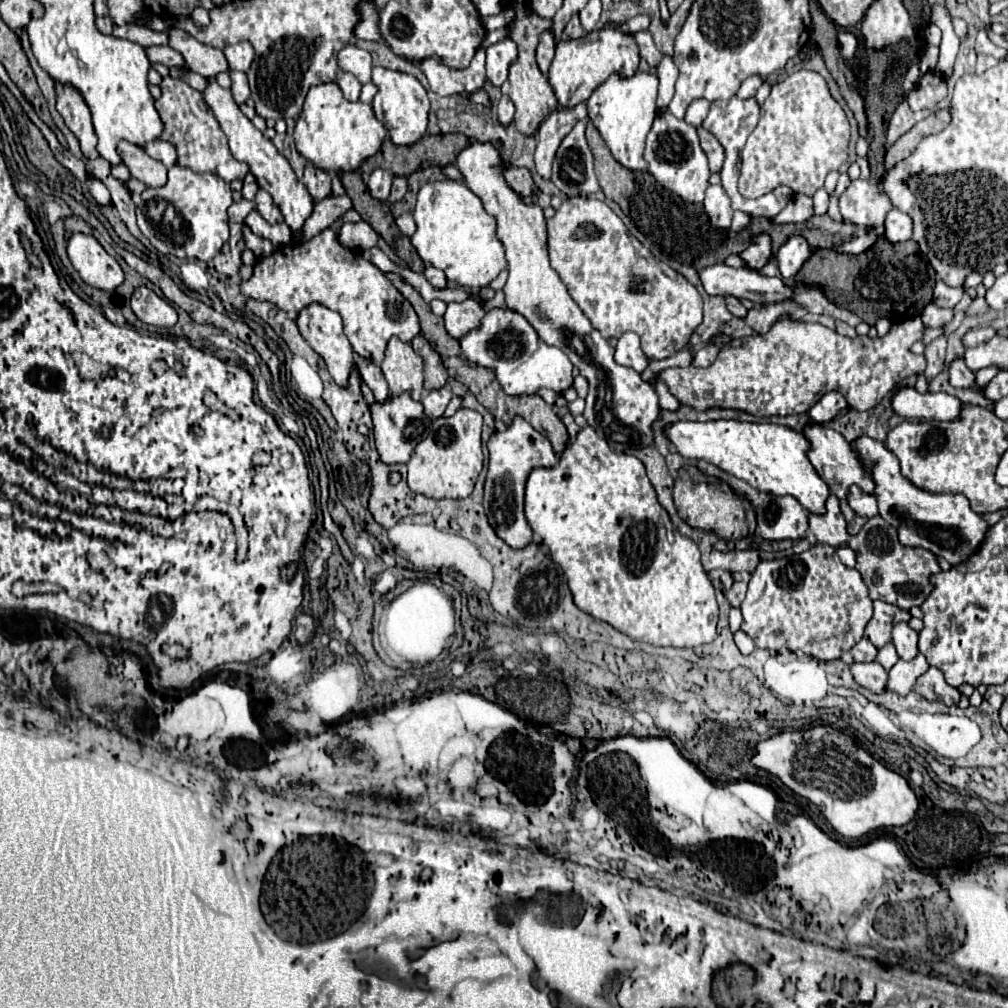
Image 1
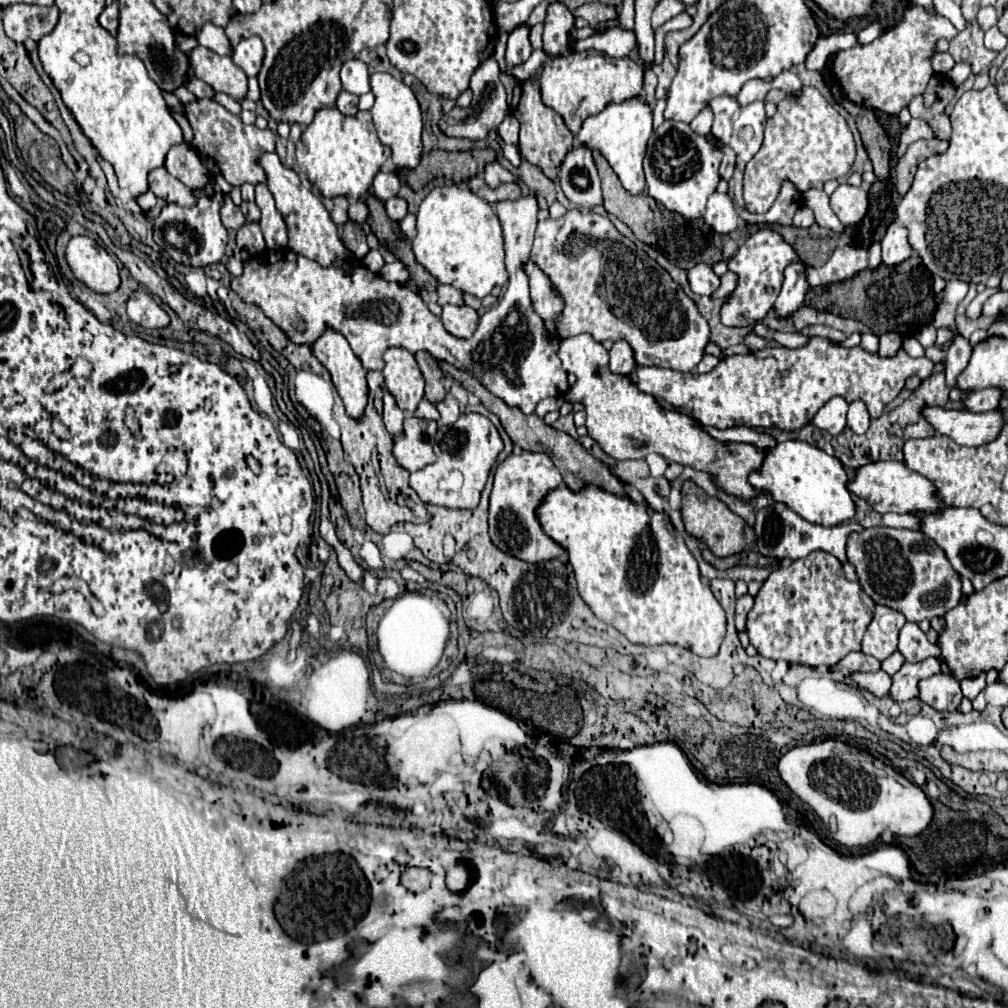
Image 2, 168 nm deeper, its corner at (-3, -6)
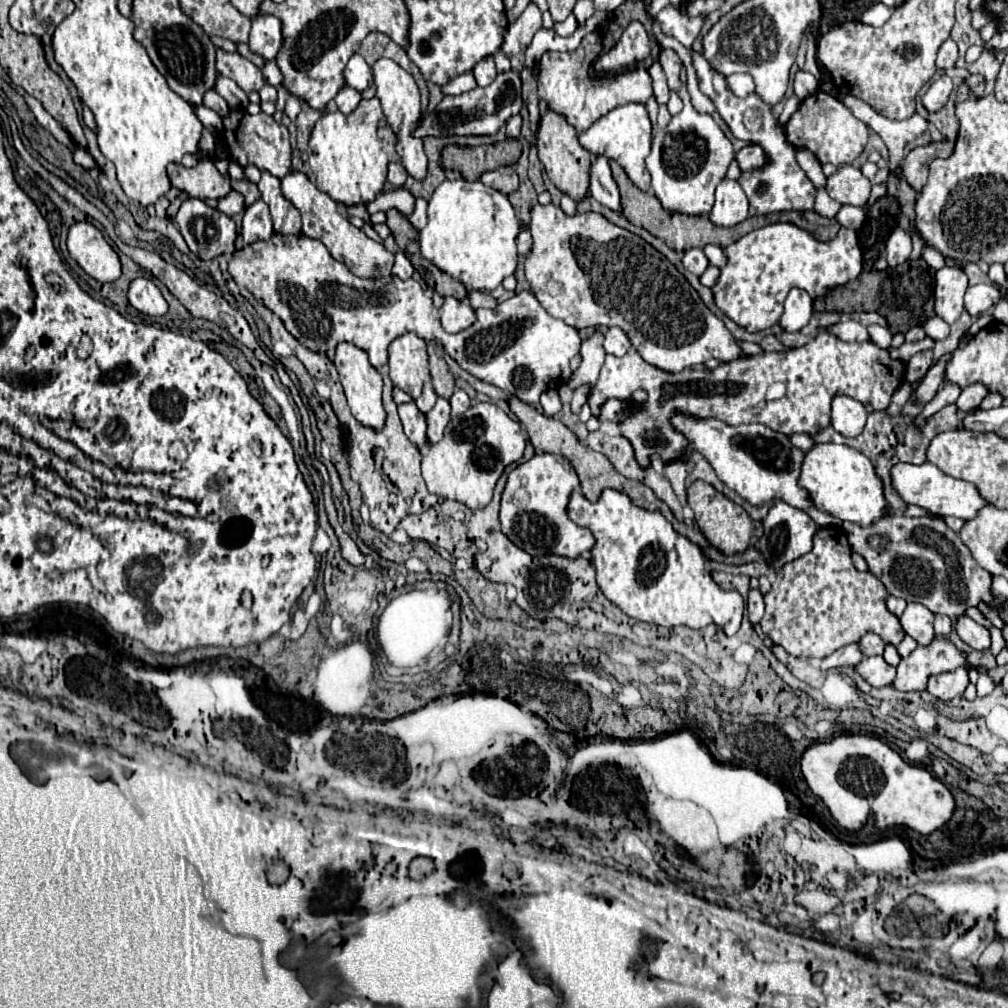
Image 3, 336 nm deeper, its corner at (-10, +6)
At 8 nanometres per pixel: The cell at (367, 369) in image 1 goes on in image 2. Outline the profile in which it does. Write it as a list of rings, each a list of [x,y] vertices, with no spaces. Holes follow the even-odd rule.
[[[385,392],[385,396],[383,396],[383,404],[385,404],[385,408],[383,408],[383,422],[385,422],[387,430],[389,430],[389,434],[391,434],[393,438],[403,436],[405,412],[399,410],[399,406],[395,404],[395,398],[393,398],[391,394],[387,394],[387,392]]]

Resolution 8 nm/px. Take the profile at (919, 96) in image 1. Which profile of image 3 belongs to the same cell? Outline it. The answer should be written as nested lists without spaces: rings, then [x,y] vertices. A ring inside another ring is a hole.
[[[950,100],[944,108],[940,108],[938,112],[932,112],[928,116],[928,120],[946,136],[946,140],[954,142],[958,136],[958,118],[954,116],[954,102]]]

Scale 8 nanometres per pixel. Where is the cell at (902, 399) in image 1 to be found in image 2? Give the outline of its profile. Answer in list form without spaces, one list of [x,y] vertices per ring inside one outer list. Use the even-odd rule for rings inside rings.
[[[925,408],[925,418],[933,424],[939,434],[949,436],[961,446],[983,446],[999,436],[1005,418],[999,410],[991,412],[969,412],[969,410],[945,410],[945,408]]]

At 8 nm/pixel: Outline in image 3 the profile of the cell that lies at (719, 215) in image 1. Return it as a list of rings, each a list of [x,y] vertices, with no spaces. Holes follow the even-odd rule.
[[[724,178],[716,188],[710,220],[718,226],[736,226],[748,218],[748,200],[736,180]]]

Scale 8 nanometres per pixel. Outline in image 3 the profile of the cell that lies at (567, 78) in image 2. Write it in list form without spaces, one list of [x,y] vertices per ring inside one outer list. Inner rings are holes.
[[[546,52],[538,68],[538,94],[558,114],[562,114],[578,132],[590,128],[598,116],[628,102],[646,102],[652,94],[652,78],[644,66],[630,72],[576,72],[576,58],[570,52]]]

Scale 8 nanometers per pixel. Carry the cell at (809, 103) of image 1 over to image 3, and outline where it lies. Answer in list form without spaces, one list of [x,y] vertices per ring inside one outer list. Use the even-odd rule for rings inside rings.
[[[816,90],[812,96],[808,96],[806,100],[802,100],[802,104],[798,106],[798,110],[790,116],[790,120],[784,126],[786,132],[786,140],[794,146],[794,148],[806,148],[810,150],[820,164],[850,164],[854,162],[866,142],[868,142],[868,126],[864,122],[860,122],[848,106],[844,106],[844,102],[840,102],[838,98],[834,98],[832,94],[824,92],[824,90]]]

